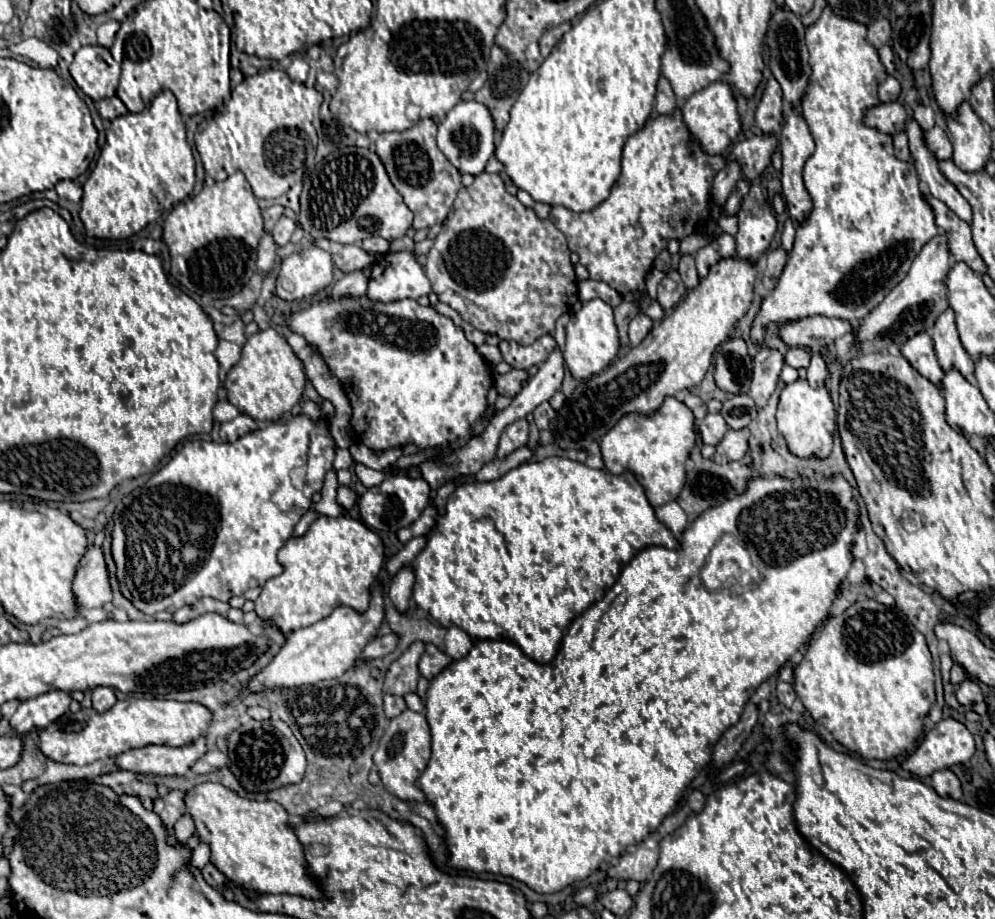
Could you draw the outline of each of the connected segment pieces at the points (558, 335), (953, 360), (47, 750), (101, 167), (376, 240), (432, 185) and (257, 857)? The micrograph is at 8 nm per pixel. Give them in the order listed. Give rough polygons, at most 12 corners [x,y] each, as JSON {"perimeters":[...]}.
{"perimeters":[[[571,314],[562,315],[556,321],[553,337],[559,348],[565,345],[565,325]],[[945,309],[931,339],[943,369],[973,379],[973,359],[963,349],[953,309]],[[117,701],[39,729],[39,751],[89,765],[205,735],[199,703]],[[175,95],[115,117],[87,235],[127,239],[195,187]],[[371,237],[361,243],[369,253],[387,253],[389,241]],[[437,123],[381,133],[377,155],[415,213],[443,223],[461,173],[437,147]],[[185,793],[211,863],[255,893],[321,899],[279,803]]]}

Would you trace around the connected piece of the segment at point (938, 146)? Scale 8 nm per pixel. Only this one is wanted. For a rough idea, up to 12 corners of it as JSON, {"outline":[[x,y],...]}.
{"outline":[[935,125],[925,141],[939,161],[953,157],[949,135]]}

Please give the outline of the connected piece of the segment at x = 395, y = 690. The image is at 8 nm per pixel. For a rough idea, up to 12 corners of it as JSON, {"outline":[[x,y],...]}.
{"outline":[[415,641],[385,675],[383,693],[417,691],[417,661],[425,643]]}

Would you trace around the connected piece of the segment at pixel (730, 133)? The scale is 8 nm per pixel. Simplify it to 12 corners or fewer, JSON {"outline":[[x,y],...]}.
{"outline":[[723,81],[681,107],[691,139],[723,155],[741,129],[735,97]]}

